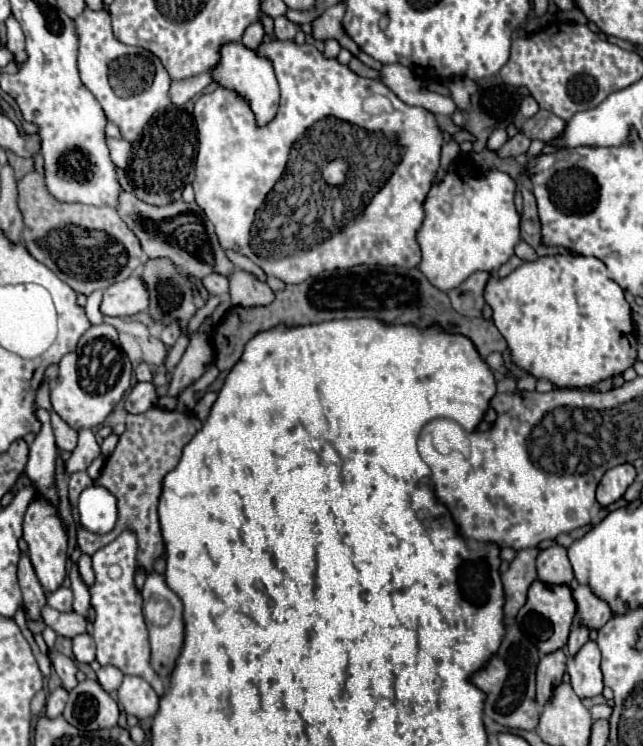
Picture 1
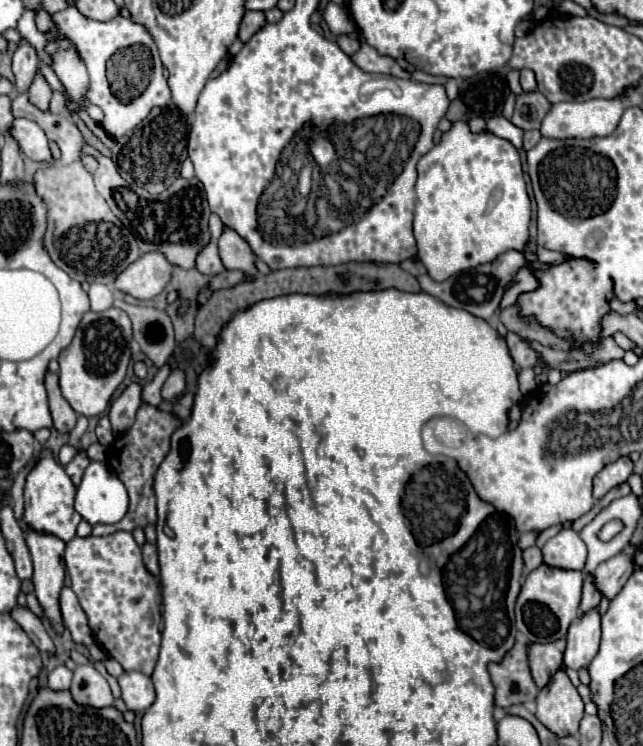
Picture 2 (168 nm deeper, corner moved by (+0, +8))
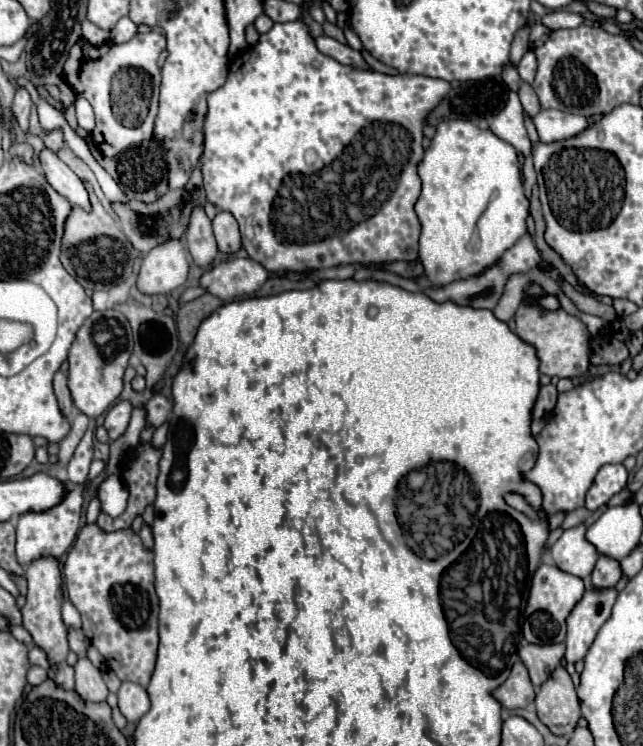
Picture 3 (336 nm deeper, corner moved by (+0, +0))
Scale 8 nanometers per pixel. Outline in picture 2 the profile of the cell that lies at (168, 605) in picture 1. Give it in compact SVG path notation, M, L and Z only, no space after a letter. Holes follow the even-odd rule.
M146 543L144 549L142 549L142 553L144 553L144 565L146 565L146 569L158 579L158 577L160 577L160 565L158 565L158 551L156 551L156 545Z

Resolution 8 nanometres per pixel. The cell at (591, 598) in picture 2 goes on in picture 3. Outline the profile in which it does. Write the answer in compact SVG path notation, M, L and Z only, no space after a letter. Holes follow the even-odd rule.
M600 555L594 571L592 571L592 585L596 589L606 589L606 587L614 587L622 577L622 569L620 563L612 557Z

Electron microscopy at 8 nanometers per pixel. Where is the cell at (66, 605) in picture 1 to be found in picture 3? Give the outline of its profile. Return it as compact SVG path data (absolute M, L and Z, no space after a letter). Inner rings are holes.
M64 601L64 605L62 605L62 619L68 627L80 627L80 613L78 613L78 609L74 609L74 605L70 601Z

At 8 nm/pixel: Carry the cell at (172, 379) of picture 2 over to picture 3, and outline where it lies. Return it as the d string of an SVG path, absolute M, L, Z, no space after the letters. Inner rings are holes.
M154 395L154 397L150 397L150 401L146 403L144 409L146 409L146 425L160 427L172 409L172 403L162 395Z

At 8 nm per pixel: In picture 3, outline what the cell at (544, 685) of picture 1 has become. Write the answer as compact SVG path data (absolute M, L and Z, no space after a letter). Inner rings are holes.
M524 645L518 651L522 663L530 673L530 681L538 687L542 685L550 673L560 665L564 657L564 645Z

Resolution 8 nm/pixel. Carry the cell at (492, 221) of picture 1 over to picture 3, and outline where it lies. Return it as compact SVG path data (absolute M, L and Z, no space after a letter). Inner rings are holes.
M468 119L442 121L418 163L418 177L422 179L422 191L414 205L420 219L420 261L426 277L444 287L452 281L460 281L482 273L488 265L496 263L510 245L514 245L526 233L528 199L520 181L520 163L516 149L496 137L490 129L480 129Z

